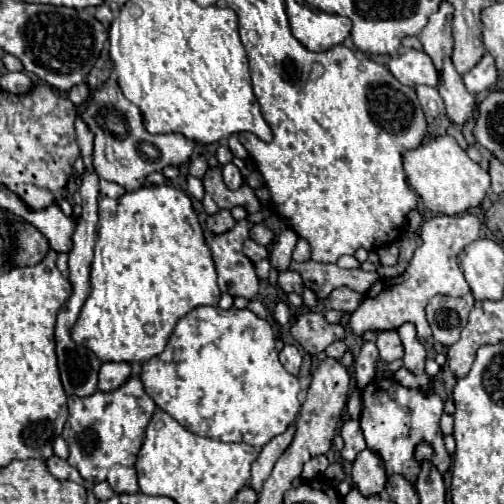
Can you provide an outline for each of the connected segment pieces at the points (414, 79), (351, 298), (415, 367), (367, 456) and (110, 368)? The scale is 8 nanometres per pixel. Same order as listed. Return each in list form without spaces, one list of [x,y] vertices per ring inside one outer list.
[[[402,49],[394,57],[390,57],[386,67],[400,83],[408,87],[418,87],[418,85],[436,87],[438,85],[438,71],[432,59],[424,51]]]
[[[338,287],[334,289],[328,299],[324,299],[326,309],[338,309],[338,311],[348,311],[352,313],[362,301],[362,295],[356,291],[350,291],[348,287]]]
[[[404,323],[398,329],[398,335],[402,339],[404,345],[404,367],[414,373],[414,375],[424,375],[424,361],[426,361],[426,349],[424,345],[416,339],[416,331],[414,325]]]
[[[364,449],[364,451],[360,451],[360,455],[356,455],[354,467],[352,467],[352,481],[354,481],[356,489],[360,489],[362,495],[372,495],[372,493],[384,491],[386,471],[384,471],[380,457],[374,451]]]
[[[104,363],[100,369],[100,391],[114,391],[120,385],[124,385],[132,375],[132,369],[128,363]]]

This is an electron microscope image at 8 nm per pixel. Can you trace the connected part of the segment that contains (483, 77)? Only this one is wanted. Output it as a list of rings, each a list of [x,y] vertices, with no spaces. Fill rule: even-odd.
[[[484,53],[478,65],[464,75],[464,85],[470,93],[482,93],[482,91],[488,91],[496,83],[496,79],[498,79],[496,63],[490,53]]]

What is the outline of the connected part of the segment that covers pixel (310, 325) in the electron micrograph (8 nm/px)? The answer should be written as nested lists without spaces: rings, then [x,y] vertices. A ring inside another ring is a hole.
[[[304,313],[292,327],[294,339],[306,353],[322,353],[330,343],[344,339],[344,327],[340,323],[328,323],[320,313]]]

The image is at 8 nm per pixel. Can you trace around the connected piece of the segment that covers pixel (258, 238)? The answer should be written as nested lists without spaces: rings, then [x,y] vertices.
[[[252,225],[252,229],[250,229],[250,239],[254,239],[256,243],[268,247],[268,245],[272,243],[272,239],[274,239],[274,233],[272,233],[268,227],[264,227],[264,225]]]

